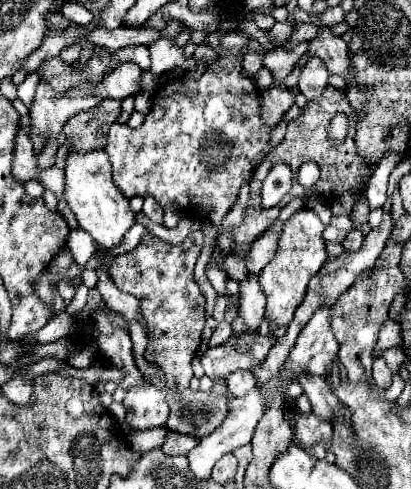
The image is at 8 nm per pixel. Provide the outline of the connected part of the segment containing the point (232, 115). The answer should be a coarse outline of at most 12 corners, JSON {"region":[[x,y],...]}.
{"region":[[239,48],[107,136],[125,198],[221,228],[273,128]]}

